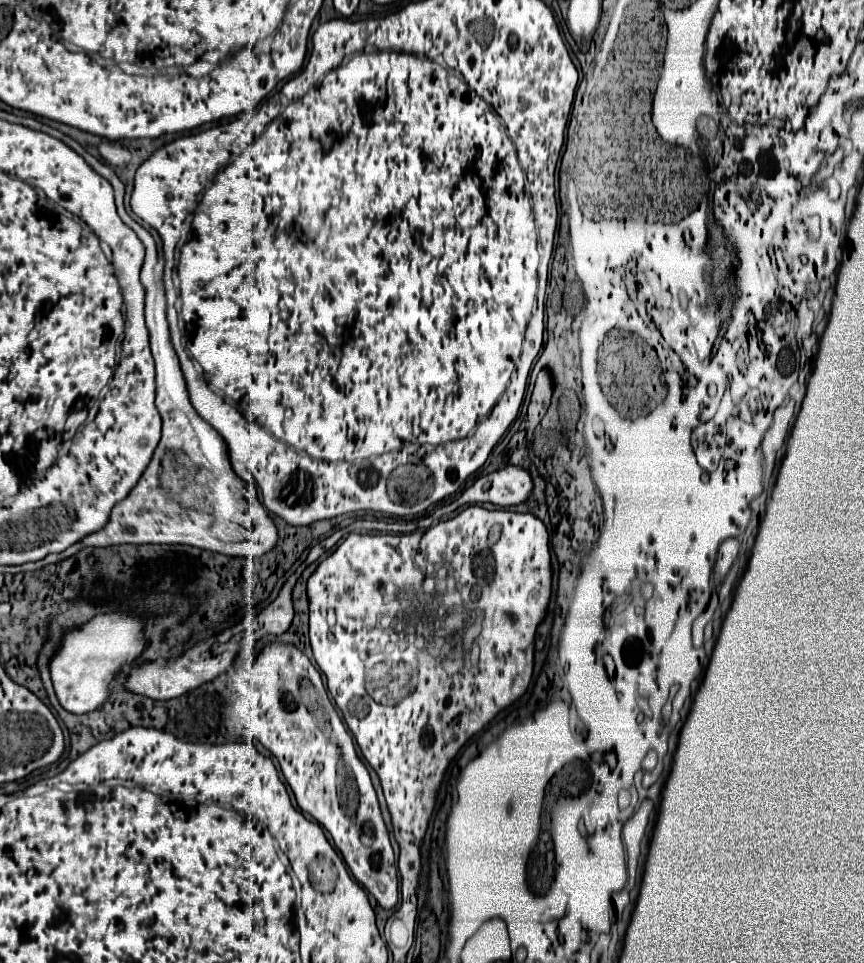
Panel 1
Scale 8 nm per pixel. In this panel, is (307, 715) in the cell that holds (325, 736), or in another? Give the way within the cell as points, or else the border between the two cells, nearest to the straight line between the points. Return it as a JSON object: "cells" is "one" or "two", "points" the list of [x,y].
{"cells":"one","points":[[313,729]]}

